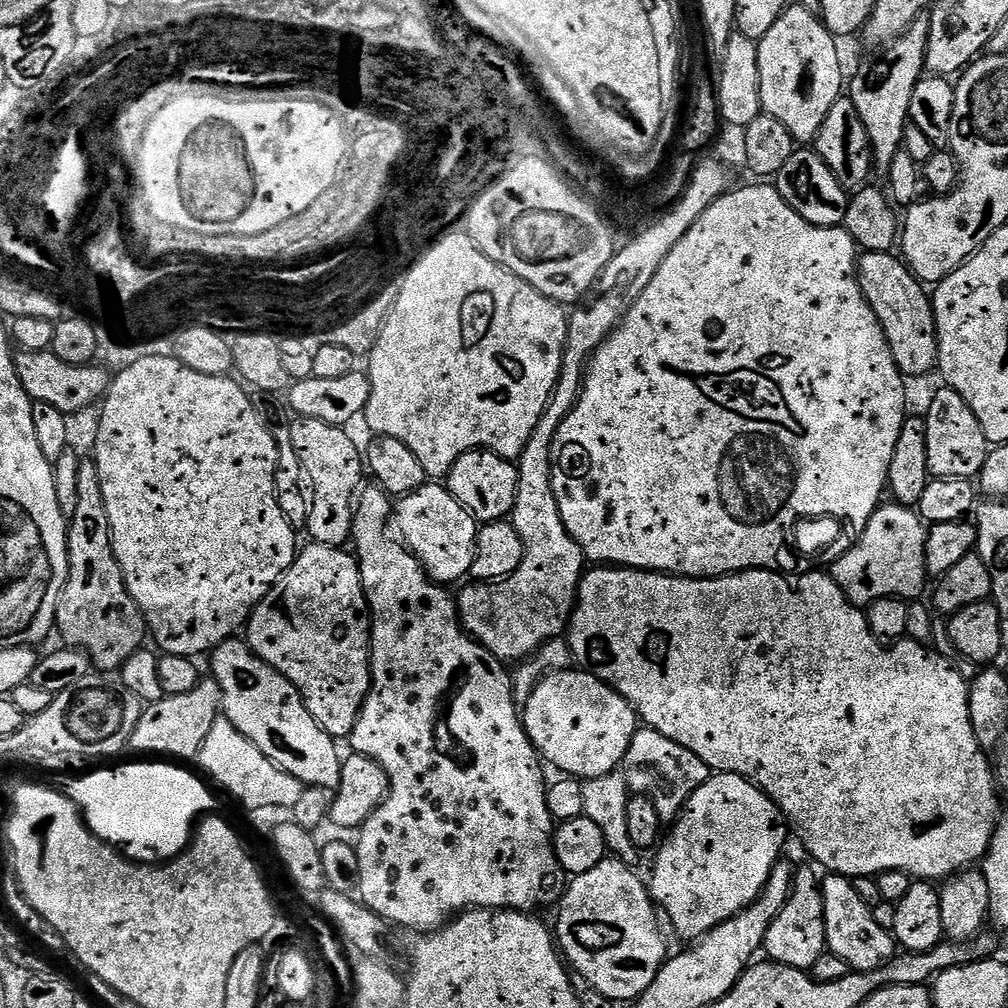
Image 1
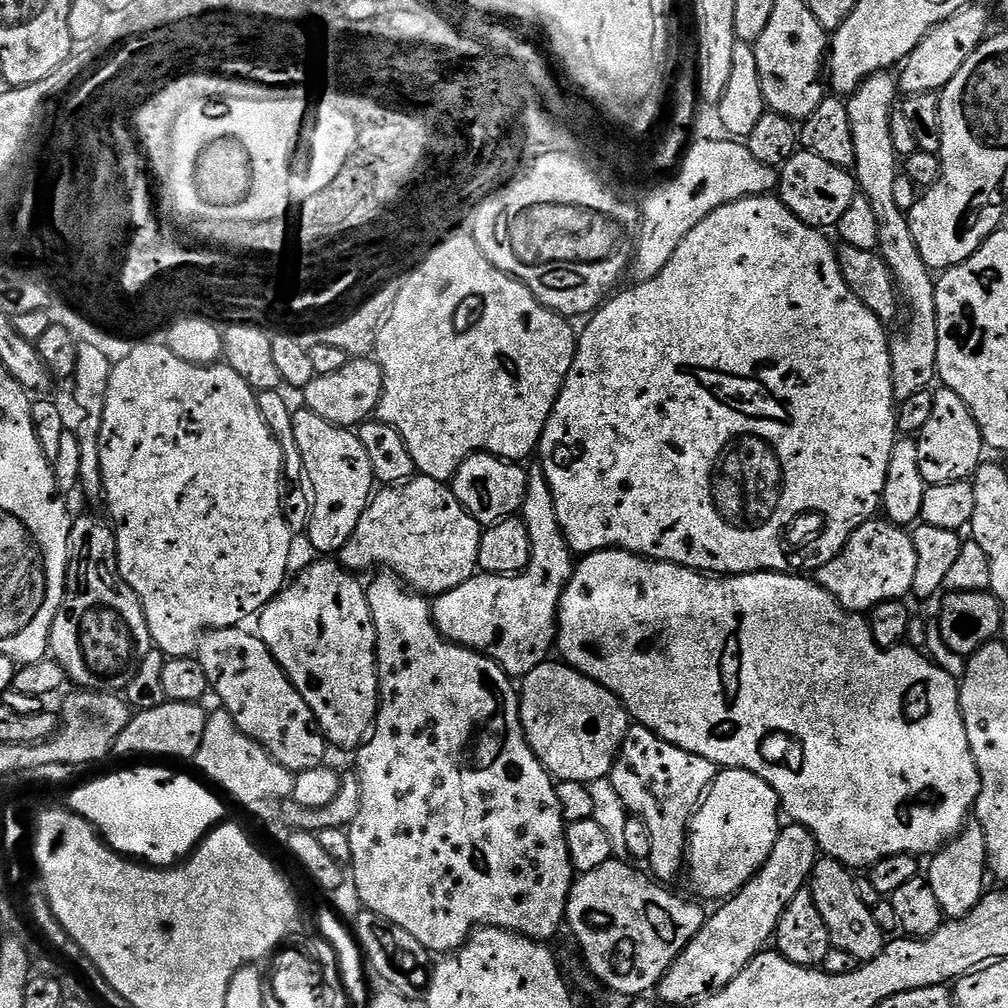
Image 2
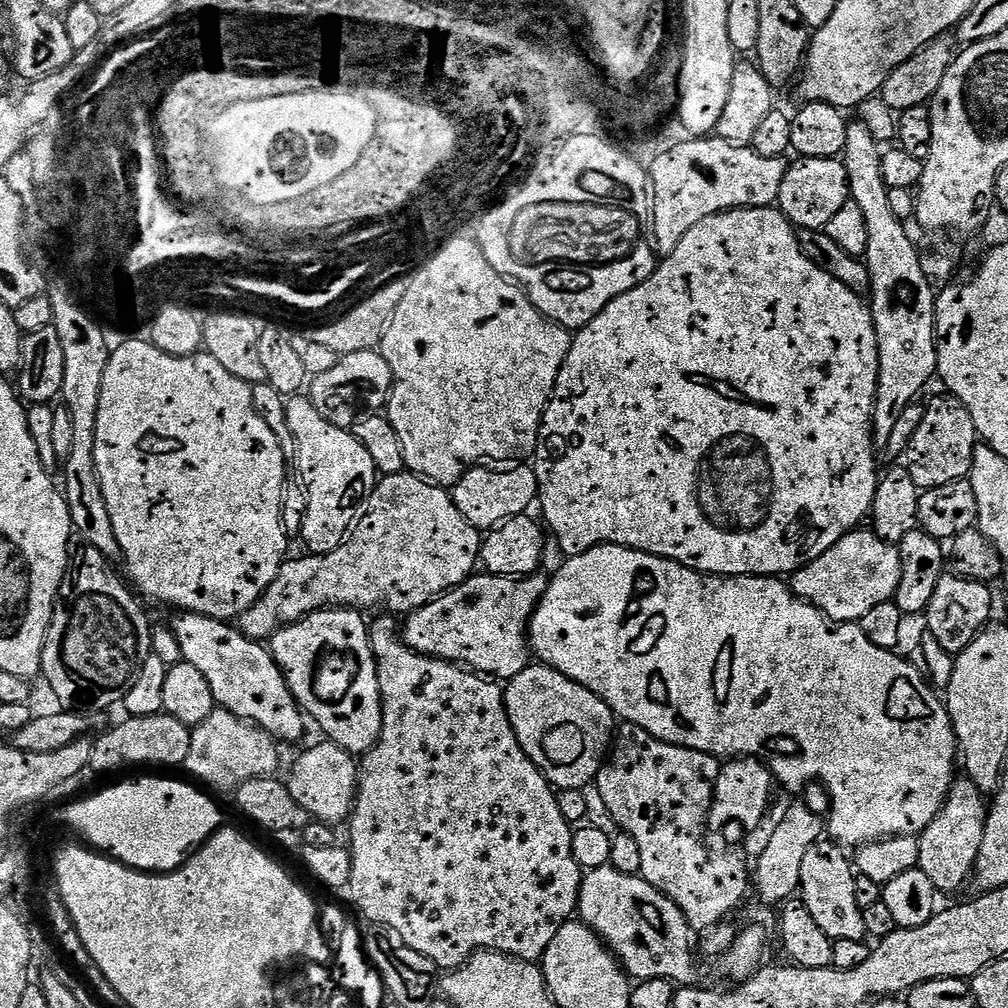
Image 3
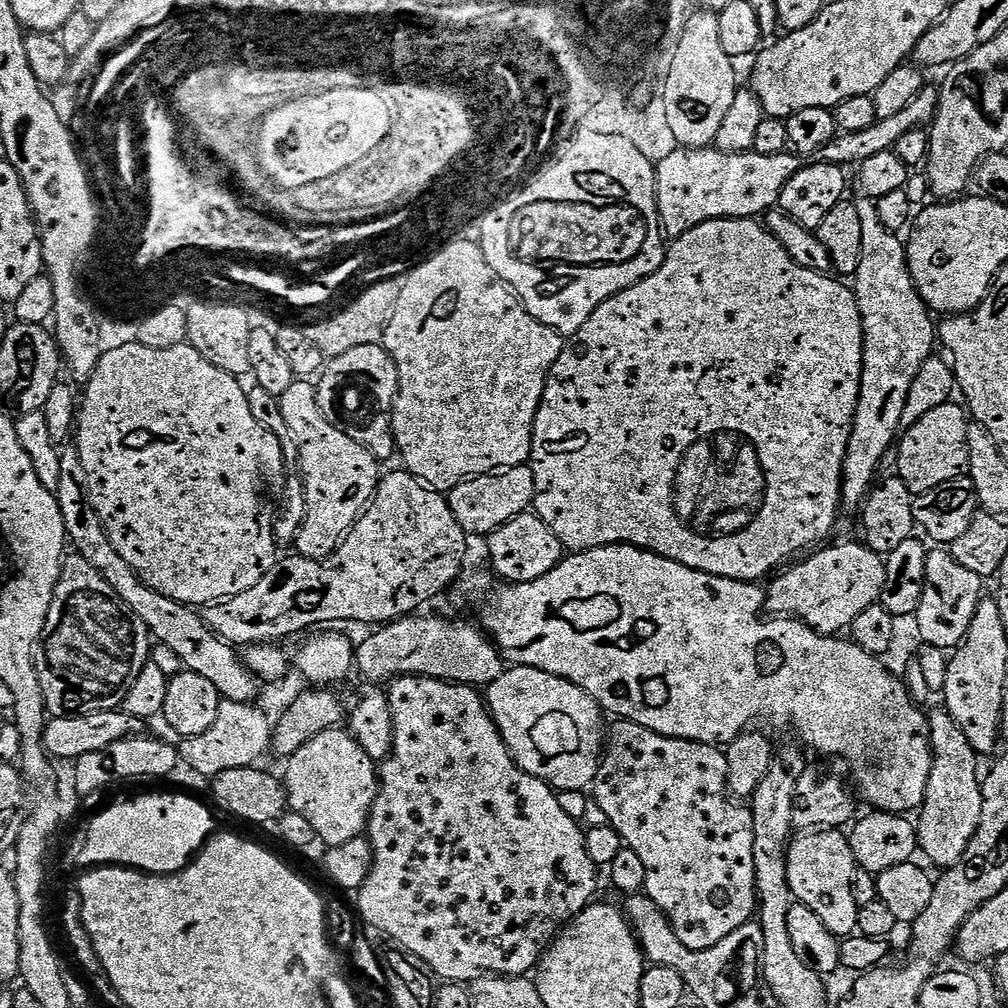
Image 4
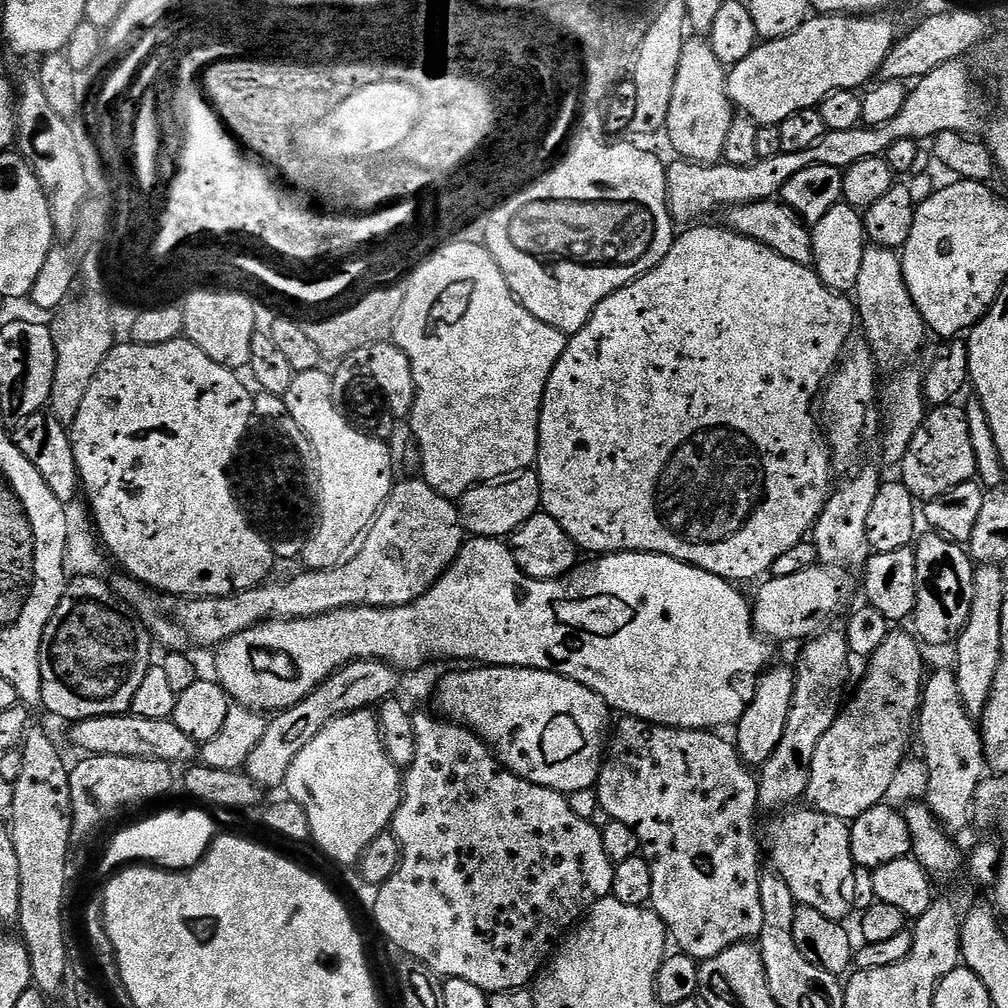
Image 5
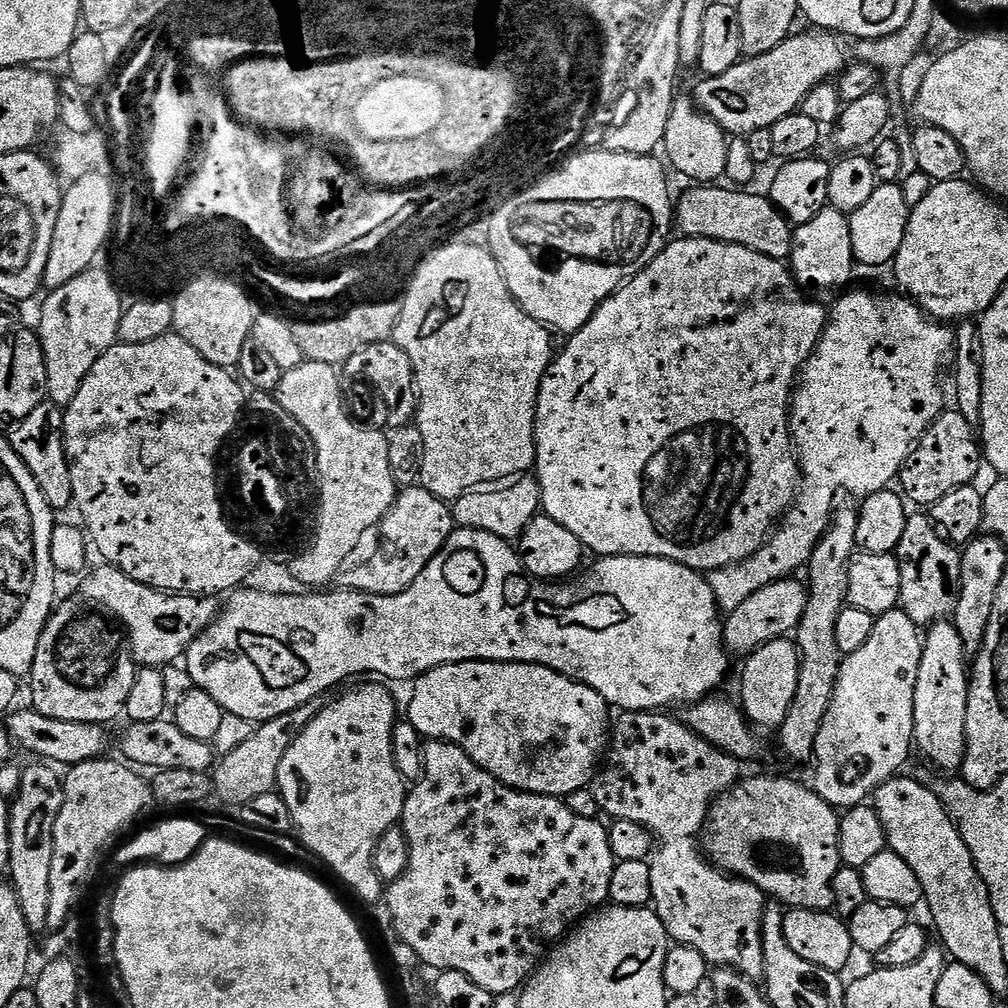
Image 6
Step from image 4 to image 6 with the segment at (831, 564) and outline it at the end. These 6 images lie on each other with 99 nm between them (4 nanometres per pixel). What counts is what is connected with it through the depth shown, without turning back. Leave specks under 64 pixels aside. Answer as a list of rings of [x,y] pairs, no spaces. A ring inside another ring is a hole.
[[[796,578],[773,580],[770,586],[762,586],[758,594],[750,594],[738,610],[727,613],[722,624],[722,643],[729,653],[747,657],[748,653],[762,647],[766,642],[778,640],[795,633],[802,622],[802,614],[808,605],[808,590]]]

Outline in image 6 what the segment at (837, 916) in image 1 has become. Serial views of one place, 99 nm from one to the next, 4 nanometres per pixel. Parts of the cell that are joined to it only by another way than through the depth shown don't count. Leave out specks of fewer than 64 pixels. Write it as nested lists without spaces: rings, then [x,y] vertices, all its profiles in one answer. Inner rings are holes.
[[[752,776],[749,780],[747,778],[741,779],[735,788],[729,788],[723,796],[713,803],[706,817],[706,832],[707,835],[702,840],[703,851],[709,861],[715,864],[720,871],[739,876],[742,880],[748,880],[754,886],[758,886],[765,897],[771,898],[789,909],[809,908],[815,912],[826,912],[833,907],[832,879],[834,874],[838,874],[838,870],[842,866],[840,859],[840,816],[837,809],[831,808],[809,785],[807,788],[806,785],[799,784],[796,780],[787,780],[784,776]]]

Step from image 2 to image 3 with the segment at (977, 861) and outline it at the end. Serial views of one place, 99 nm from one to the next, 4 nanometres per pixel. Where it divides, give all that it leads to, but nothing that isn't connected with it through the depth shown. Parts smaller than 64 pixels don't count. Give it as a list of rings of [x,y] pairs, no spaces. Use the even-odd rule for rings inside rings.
[[[967,778],[953,779],[952,789],[948,800],[944,803],[944,808],[934,818],[934,822],[930,822],[930,826],[926,826],[926,830],[918,837],[920,841],[920,872],[926,874],[926,878],[930,878],[937,893],[956,892],[964,883],[966,885],[969,883],[972,870],[976,867],[978,850],[982,850],[982,834],[986,830],[988,809],[985,793],[981,792],[978,786],[974,786],[972,780]]]

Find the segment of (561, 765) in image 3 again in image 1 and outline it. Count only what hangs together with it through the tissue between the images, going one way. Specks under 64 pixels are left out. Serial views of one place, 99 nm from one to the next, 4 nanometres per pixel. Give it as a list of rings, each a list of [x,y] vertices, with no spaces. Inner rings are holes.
[[[552,670],[545,680],[537,679],[534,689],[527,695],[528,705],[523,705],[522,719],[524,729],[532,739],[537,752],[549,765],[557,768],[557,773],[581,782],[597,780],[606,774],[617,771],[624,763],[626,750],[638,727],[636,711],[622,698],[620,692],[614,691],[605,680],[599,680],[587,670]]]

